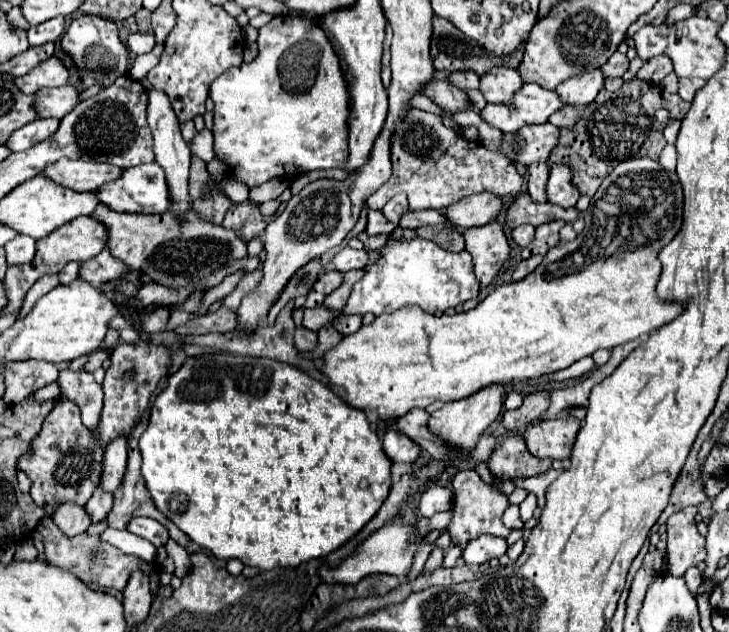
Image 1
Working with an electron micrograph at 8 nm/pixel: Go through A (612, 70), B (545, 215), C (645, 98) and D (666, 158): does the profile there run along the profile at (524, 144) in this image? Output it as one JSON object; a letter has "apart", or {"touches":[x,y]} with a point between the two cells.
{"A":"apart","B":"apart","C":{"touches":[557,144]},"D":"apart"}

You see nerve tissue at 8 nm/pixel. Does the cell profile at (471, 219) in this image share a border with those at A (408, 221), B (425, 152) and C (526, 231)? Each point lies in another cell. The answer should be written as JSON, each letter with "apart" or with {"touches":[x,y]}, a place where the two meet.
{"A":{"touches":[447,218]},"B":{"touches":[473,194]},"C":"apart"}

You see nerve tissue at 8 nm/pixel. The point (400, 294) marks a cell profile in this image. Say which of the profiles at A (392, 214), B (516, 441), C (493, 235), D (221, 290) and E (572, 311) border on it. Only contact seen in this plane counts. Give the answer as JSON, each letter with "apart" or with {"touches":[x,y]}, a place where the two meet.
{"A":"apart","B":"apart","C":{"touches":[473,267]},"D":"apart","E":{"touches":[407,306]}}

